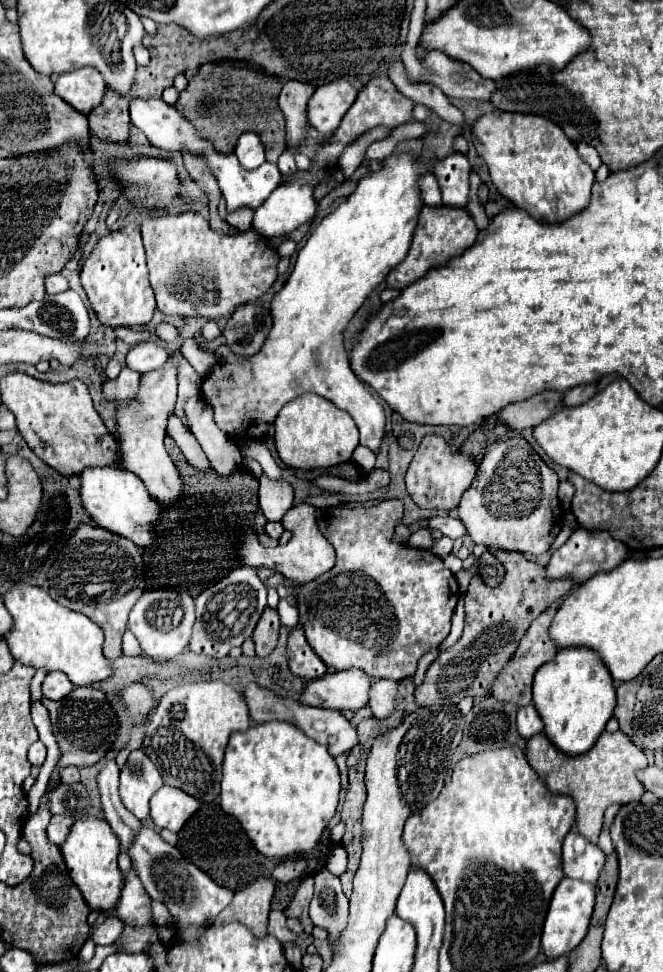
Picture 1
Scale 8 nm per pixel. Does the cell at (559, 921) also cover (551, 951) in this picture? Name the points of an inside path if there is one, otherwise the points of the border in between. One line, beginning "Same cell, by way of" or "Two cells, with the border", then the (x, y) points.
Same cell, by way of (565, 935)

